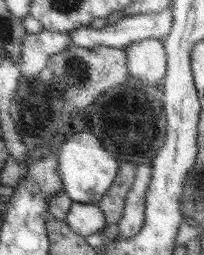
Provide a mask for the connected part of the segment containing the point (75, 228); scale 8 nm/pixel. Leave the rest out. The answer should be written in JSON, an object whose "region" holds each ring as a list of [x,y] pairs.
{"region":[[[73,202],[64,222],[72,232],[83,237],[102,231],[104,226],[107,225],[106,217],[104,217],[96,202]]]}

